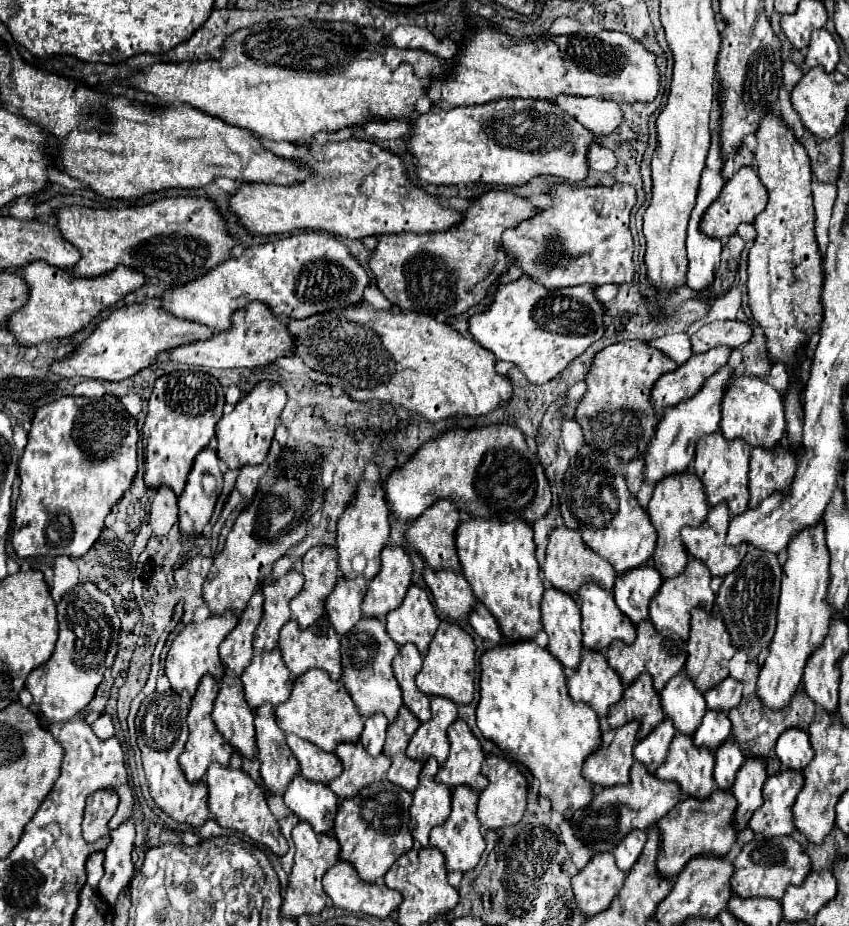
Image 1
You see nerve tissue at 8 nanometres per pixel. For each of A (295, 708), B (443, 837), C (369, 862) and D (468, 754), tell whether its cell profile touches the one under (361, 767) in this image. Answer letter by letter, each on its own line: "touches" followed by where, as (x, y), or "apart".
A: touches (346, 742)
B: apart
C: touches (361, 788)
D: apart

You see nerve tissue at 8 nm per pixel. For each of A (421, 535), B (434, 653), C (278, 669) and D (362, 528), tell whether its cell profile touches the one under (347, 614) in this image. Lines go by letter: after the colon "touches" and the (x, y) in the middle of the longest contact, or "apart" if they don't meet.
A: apart
B: apart
C: apart
D: touches (355, 576)

